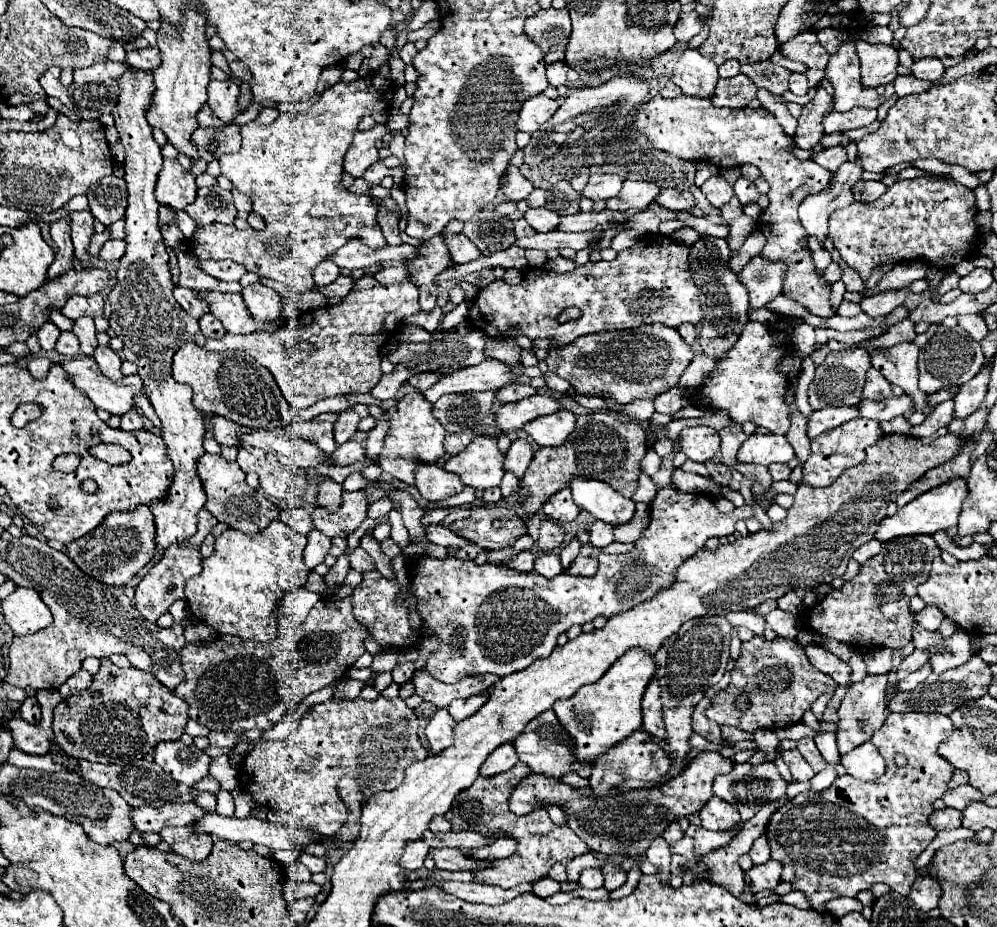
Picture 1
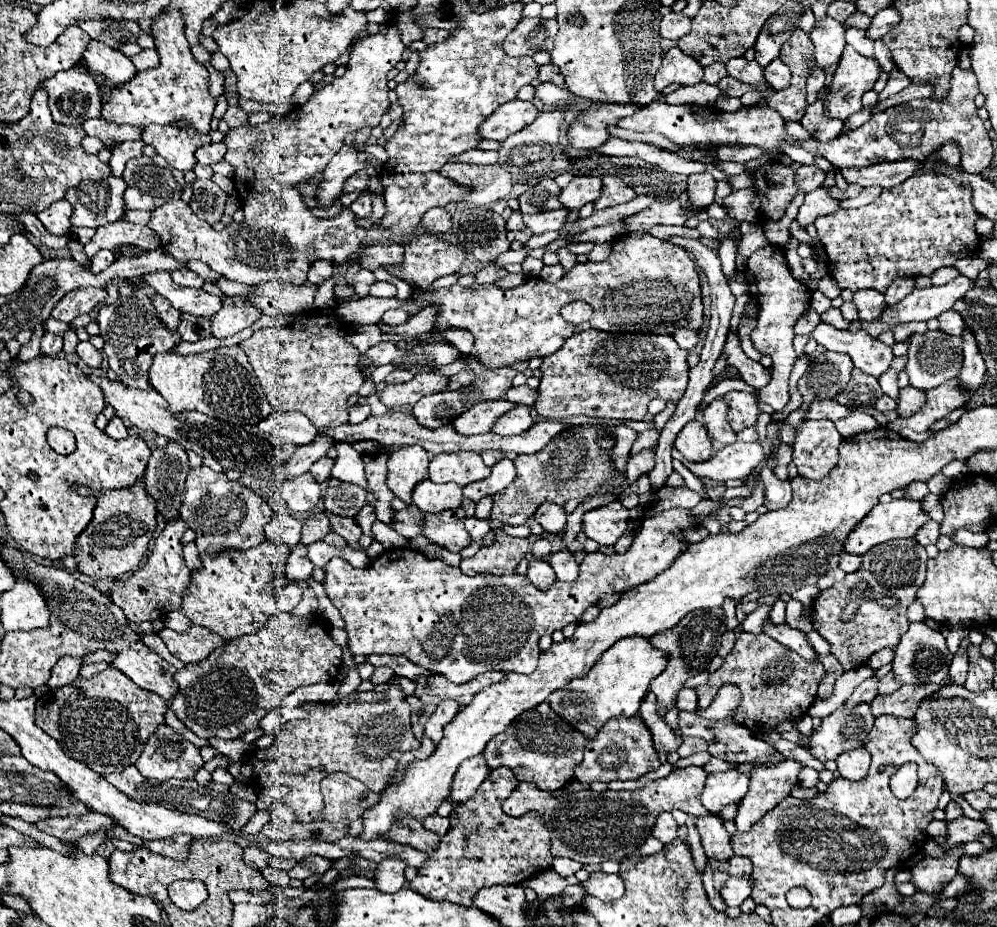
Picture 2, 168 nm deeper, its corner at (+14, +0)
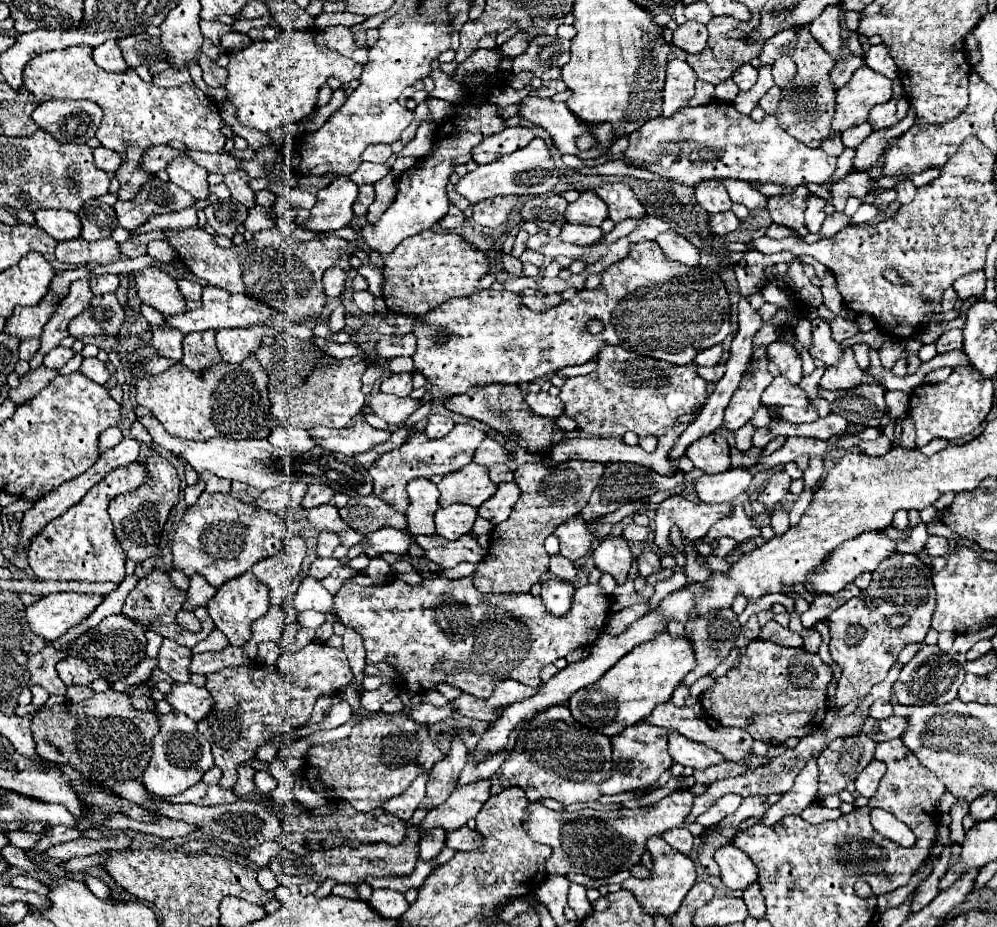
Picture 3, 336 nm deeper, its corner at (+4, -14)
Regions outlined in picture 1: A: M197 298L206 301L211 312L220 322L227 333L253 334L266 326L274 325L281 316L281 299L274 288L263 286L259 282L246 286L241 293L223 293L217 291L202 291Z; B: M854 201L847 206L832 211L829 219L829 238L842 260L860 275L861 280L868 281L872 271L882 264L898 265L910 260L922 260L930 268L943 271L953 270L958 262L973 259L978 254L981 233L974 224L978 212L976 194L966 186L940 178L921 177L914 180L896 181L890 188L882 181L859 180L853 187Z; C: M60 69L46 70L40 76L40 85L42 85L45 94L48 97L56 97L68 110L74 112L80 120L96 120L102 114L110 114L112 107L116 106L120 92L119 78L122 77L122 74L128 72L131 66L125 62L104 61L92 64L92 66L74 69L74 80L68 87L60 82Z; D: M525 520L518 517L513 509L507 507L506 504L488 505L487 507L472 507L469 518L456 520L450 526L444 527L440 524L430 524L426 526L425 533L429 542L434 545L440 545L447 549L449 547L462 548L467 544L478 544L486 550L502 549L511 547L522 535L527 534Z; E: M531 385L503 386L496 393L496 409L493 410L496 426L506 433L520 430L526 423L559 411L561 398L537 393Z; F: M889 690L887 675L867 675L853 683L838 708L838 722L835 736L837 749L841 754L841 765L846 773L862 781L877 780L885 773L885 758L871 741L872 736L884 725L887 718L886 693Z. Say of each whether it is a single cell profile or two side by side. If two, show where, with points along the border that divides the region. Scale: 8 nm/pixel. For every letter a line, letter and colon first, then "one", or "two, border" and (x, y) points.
A: two, border (241, 293), (245, 308), (254, 319), (262, 321), (272, 320), (274, 322)
B: two, border (887, 188), (872, 201), (854, 201)
C: one
D: two, border (446, 527), (459, 535), (471, 542)
E: two, border (537, 393), (517, 401), (498, 404)
F: two, border (870, 741), (861, 743), (841, 756)

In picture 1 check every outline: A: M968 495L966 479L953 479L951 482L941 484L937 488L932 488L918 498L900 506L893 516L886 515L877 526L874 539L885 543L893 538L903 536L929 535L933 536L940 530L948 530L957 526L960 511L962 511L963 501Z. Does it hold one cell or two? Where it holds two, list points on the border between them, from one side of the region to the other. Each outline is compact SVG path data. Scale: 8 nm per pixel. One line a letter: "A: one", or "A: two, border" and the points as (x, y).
A: one

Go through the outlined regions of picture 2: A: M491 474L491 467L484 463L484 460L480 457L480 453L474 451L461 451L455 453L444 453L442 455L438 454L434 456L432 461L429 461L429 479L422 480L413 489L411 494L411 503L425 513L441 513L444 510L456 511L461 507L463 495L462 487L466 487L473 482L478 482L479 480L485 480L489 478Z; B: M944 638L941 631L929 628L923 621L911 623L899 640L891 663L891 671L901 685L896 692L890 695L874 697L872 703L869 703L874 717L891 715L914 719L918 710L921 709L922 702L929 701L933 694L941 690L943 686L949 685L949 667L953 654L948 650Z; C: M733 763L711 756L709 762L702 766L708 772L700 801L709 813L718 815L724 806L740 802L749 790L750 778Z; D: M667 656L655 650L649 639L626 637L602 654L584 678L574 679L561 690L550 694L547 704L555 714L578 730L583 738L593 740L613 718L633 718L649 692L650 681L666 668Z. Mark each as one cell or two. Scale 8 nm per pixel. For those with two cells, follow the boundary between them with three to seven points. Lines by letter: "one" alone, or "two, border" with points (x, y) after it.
A: two, border (429, 479), (437, 482), (454, 481), (461, 487)
B: two, border (948, 679), (945, 678), (939, 682), (903, 683), (901, 685)
C: two, border (736, 769), (714, 771), (709, 774)
D: one

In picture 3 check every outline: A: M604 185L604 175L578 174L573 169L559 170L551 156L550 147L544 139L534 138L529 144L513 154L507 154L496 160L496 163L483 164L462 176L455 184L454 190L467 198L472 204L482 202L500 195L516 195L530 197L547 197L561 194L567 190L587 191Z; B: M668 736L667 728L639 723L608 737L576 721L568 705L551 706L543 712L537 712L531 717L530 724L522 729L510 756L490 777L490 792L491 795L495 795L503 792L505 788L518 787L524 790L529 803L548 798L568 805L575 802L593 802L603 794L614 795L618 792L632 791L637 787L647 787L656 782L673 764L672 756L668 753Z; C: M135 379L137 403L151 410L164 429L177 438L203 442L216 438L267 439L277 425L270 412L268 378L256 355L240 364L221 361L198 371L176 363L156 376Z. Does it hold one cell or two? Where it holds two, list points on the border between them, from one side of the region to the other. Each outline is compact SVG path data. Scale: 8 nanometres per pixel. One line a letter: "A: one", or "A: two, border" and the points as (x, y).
A: one
B: two, border (611, 737), (612, 759), (610, 775), (598, 785), (603, 793)
C: one

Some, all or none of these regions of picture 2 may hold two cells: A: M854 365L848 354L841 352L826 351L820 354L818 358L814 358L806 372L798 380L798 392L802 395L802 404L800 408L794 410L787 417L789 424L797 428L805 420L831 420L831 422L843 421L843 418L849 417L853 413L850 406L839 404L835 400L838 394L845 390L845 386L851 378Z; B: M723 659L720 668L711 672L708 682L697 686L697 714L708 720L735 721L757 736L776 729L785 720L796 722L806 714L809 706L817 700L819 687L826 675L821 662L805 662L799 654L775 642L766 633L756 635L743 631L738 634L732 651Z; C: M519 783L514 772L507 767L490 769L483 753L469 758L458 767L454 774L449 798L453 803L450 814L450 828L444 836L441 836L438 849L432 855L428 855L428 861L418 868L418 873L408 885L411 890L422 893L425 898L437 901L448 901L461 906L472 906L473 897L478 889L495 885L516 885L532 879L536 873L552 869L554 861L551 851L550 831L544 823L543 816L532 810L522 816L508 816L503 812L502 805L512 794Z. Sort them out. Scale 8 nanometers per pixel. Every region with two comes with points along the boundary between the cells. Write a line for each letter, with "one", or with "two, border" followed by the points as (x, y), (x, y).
A: two, border (834, 399), (816, 400), (808, 408), (805, 419)
B: two, border (698, 709), (706, 707), (724, 683), (733, 683), (741, 696), (733, 712), (733, 720)
C: two, border (491, 769), (468, 799), (453, 803)

